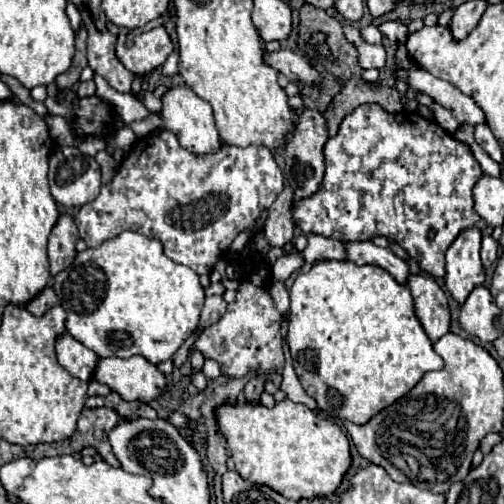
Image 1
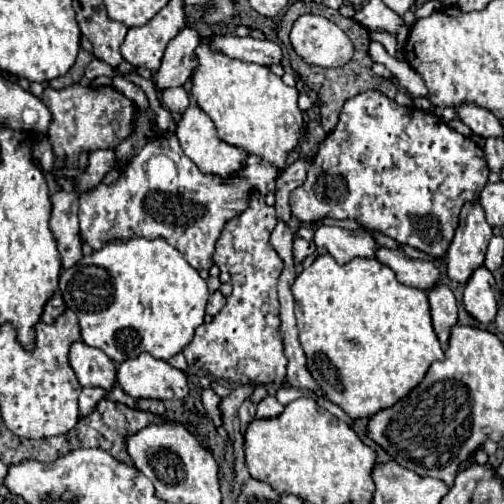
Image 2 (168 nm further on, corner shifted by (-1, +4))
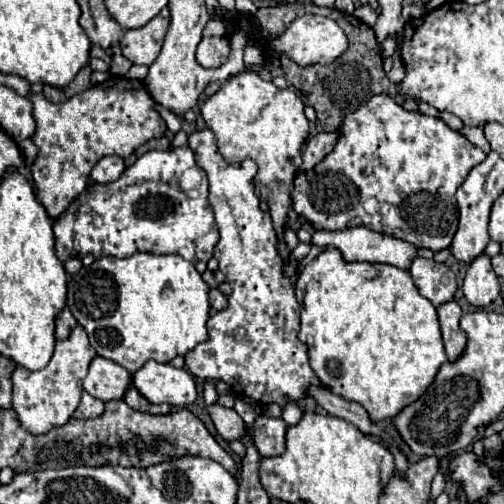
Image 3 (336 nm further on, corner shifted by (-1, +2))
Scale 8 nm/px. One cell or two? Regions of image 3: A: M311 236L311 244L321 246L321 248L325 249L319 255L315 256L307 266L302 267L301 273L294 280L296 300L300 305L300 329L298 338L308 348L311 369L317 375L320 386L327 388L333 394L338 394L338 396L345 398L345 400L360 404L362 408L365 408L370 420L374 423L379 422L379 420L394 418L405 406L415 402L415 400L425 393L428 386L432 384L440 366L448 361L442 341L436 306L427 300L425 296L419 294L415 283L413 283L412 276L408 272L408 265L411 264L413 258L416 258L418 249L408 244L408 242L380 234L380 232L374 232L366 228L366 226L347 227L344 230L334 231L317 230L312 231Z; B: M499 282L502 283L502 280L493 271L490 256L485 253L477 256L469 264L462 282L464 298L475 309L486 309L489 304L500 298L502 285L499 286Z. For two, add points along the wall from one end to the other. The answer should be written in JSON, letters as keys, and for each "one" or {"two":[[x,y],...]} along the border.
{"A":{"two":[[324,247],[334,247],[346,261],[390,263],[407,270]]},"B":"one"}

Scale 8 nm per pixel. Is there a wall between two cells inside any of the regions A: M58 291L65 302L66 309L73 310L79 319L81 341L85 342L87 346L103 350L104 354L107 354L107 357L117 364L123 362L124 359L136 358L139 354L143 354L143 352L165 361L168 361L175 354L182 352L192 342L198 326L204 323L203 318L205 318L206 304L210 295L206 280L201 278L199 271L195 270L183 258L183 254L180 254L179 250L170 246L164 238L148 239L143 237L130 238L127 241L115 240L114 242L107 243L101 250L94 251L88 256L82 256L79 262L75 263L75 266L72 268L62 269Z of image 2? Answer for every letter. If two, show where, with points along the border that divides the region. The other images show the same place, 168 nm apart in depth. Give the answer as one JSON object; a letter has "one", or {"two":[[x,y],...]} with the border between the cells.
{"A":"one"}

